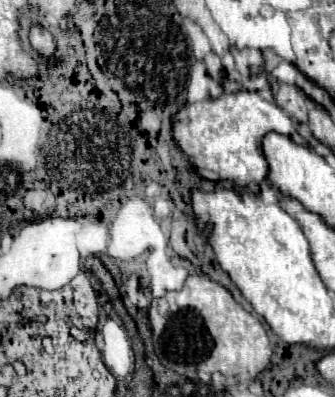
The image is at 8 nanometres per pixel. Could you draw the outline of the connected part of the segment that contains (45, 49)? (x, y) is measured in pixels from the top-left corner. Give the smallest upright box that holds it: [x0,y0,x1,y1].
[30,25,56,57]

